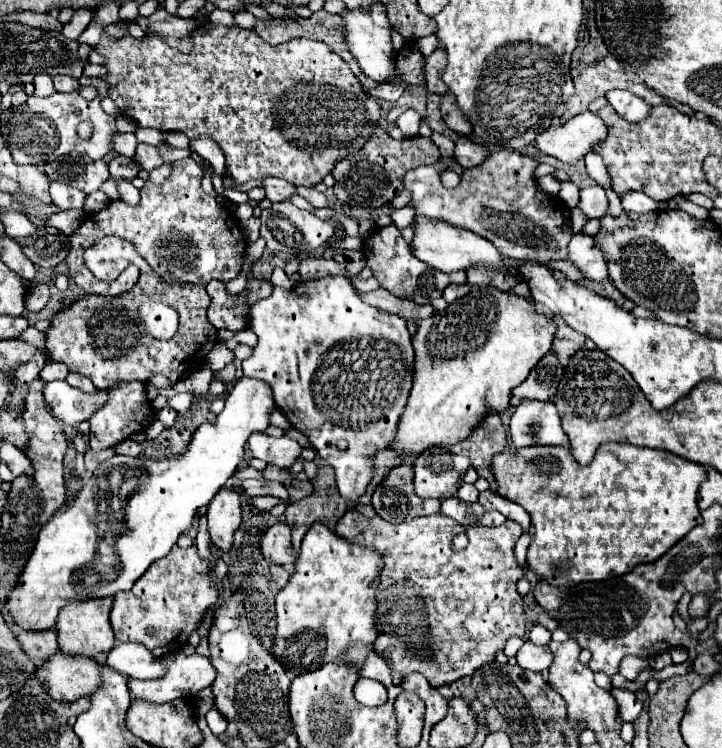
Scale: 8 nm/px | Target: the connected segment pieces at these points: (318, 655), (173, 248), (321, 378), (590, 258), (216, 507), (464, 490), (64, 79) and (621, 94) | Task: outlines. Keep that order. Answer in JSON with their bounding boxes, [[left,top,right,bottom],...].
[[270,522,382,678],[66,158,246,296],[242,276,414,500],[568,234,608,282],[208,488,242,548],[458,484,478,502],[52,74,80,92],[606,90,650,122]]

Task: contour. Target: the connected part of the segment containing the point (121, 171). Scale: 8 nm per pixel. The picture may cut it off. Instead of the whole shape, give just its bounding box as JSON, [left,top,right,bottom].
[108,156,142,180]

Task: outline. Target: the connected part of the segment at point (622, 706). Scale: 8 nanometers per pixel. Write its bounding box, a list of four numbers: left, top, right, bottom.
[612,688,642,722]

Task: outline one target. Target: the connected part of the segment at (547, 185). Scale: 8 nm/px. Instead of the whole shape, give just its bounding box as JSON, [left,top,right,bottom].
[538,176,560,194]

